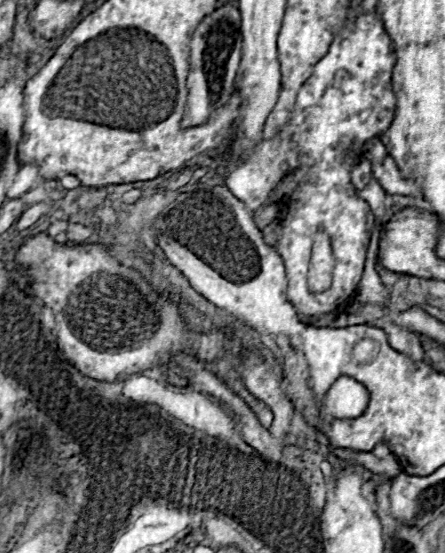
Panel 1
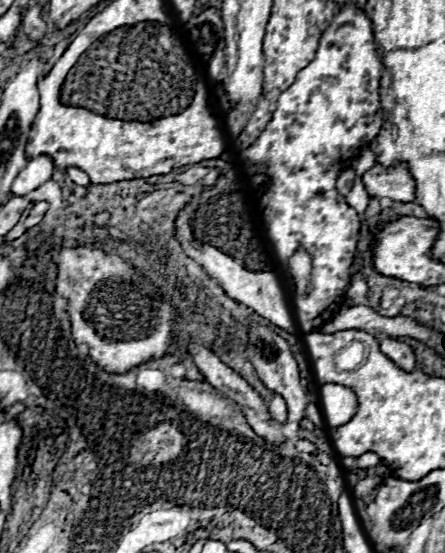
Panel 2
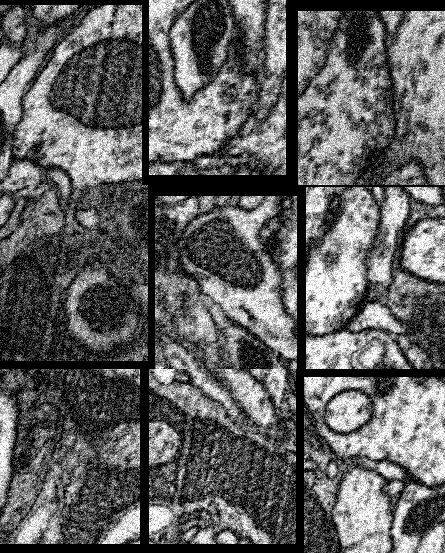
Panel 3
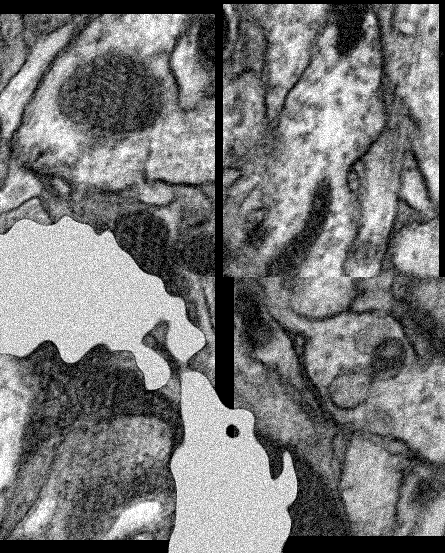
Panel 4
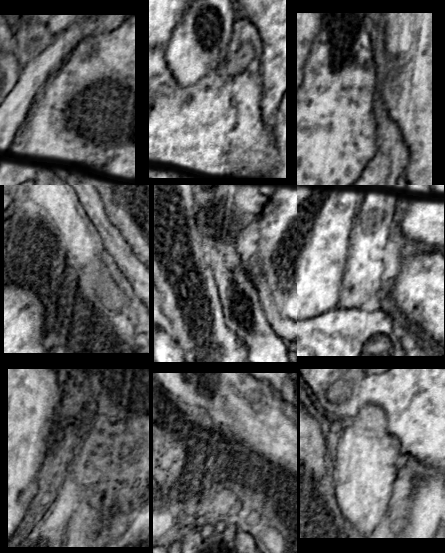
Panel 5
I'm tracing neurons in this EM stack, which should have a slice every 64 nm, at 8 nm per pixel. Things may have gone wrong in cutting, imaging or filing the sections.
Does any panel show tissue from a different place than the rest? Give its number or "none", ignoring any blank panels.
none

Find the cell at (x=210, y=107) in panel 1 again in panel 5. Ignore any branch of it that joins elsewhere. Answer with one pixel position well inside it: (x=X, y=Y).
(x=204, y=33)

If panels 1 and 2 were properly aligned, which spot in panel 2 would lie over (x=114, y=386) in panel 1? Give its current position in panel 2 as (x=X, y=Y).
(x=127, y=381)

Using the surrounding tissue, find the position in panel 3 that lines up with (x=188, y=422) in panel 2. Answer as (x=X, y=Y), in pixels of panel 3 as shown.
(x=174, y=418)

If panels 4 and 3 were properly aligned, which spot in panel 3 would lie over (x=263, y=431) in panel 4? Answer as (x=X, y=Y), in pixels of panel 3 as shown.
(x=251, y=439)

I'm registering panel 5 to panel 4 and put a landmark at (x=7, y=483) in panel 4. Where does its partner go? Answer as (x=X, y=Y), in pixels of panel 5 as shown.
(x=23, y=486)

